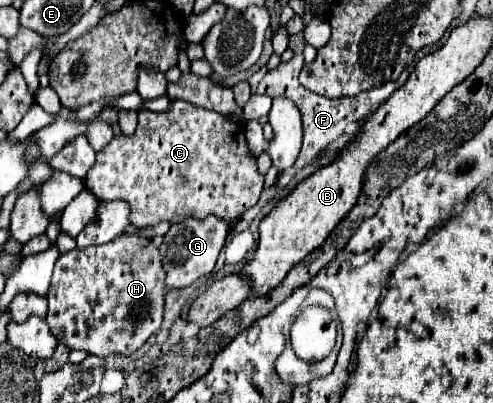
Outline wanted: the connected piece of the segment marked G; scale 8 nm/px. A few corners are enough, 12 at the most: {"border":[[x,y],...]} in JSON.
{"border":[[213,215],[171,225],[159,247],[165,285],[209,275],[229,225]]}

